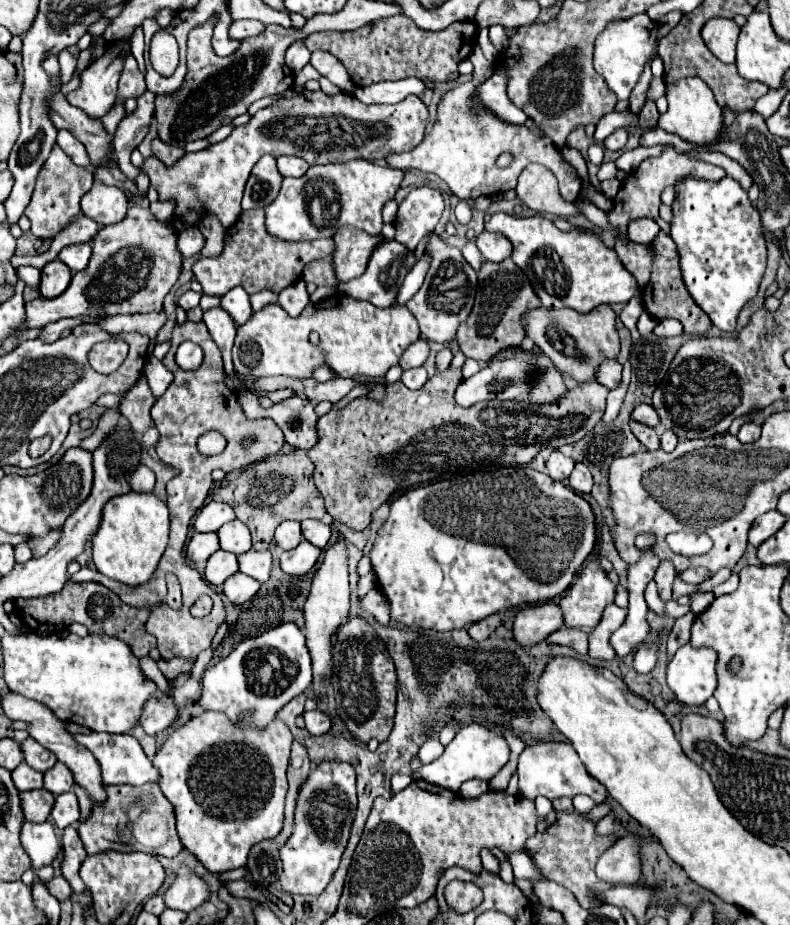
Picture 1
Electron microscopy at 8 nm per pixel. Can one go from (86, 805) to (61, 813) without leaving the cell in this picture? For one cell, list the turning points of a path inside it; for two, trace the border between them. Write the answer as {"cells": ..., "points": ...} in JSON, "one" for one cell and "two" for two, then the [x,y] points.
{"cells":"two","points":[[73,790],[74,794],[76,794],[76,796],[78,797],[79,807],[81,810],[81,820],[79,821],[79,823]]}

